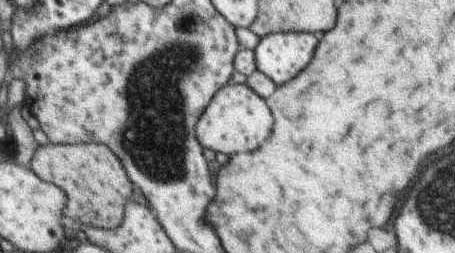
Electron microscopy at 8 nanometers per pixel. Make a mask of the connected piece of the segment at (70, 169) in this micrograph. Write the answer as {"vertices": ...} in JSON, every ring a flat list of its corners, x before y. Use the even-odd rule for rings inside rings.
{"vertices":[[97,143,44,144,36,148,30,168,38,178,60,186,66,192,67,200,70,200,66,202,64,208,66,218,74,218,74,222,82,222,82,226,96,226,98,229,114,229,122,223,126,202,130,200,132,194,132,182,122,162,108,146]]}

